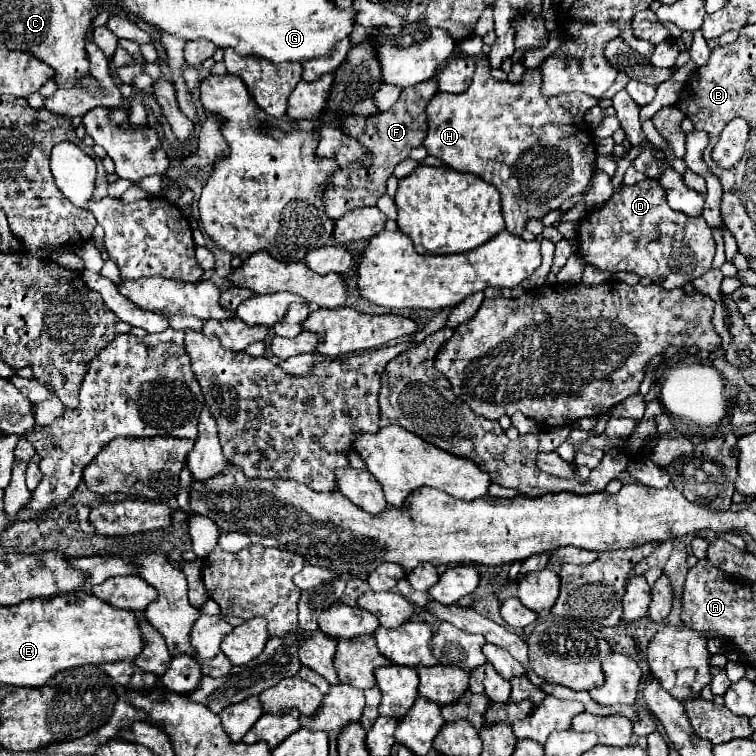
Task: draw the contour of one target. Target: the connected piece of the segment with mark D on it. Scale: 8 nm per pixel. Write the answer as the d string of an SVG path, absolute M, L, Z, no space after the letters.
M644 179L630 187L618 187L614 189L614 195L604 203L602 209L588 213L584 221L580 223L580 251L588 253L586 263L608 271L632 271L640 277L650 277L652 283L664 287L664 289L676 289L684 287L684 283L694 281L696 277L704 275L712 267L716 243L712 237L712 229L706 225L702 217L686 217L684 213L672 211L666 203L666 191L664 187L654 179Z

